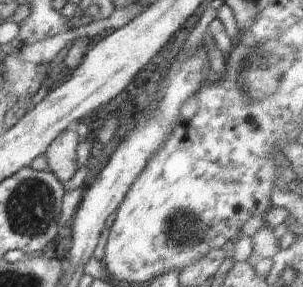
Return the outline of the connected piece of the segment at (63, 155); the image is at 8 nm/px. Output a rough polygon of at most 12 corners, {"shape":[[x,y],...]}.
{"shape":[[69,127],[45,153],[49,169],[64,185],[75,175],[75,128]]}

